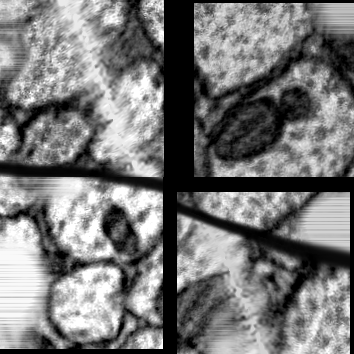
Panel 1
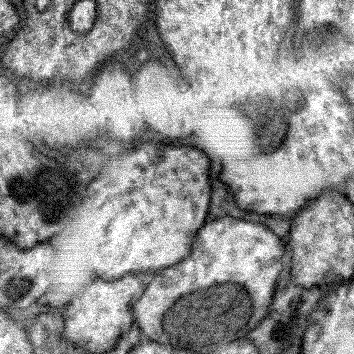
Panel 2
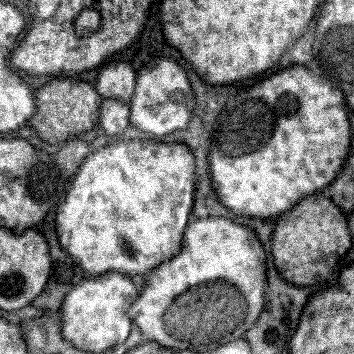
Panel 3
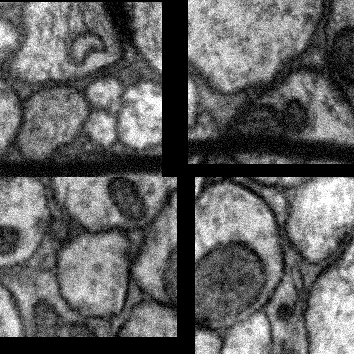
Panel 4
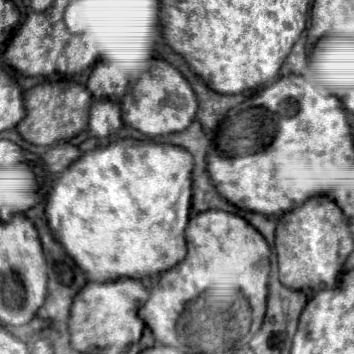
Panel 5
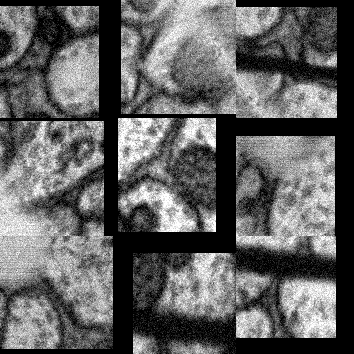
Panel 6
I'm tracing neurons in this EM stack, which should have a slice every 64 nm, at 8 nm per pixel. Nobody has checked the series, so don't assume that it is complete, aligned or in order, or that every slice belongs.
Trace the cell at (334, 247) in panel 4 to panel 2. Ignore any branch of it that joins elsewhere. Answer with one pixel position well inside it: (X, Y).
(329, 237)

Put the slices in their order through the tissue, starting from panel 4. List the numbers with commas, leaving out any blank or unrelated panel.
4, 1, 6, 3, 5, 2

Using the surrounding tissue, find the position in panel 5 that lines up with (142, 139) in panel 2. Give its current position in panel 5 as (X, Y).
(117, 137)

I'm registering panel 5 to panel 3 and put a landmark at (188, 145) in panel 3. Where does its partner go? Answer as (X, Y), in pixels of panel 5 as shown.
(185, 146)

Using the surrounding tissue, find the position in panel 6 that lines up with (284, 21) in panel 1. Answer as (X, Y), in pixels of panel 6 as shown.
(129, 141)

